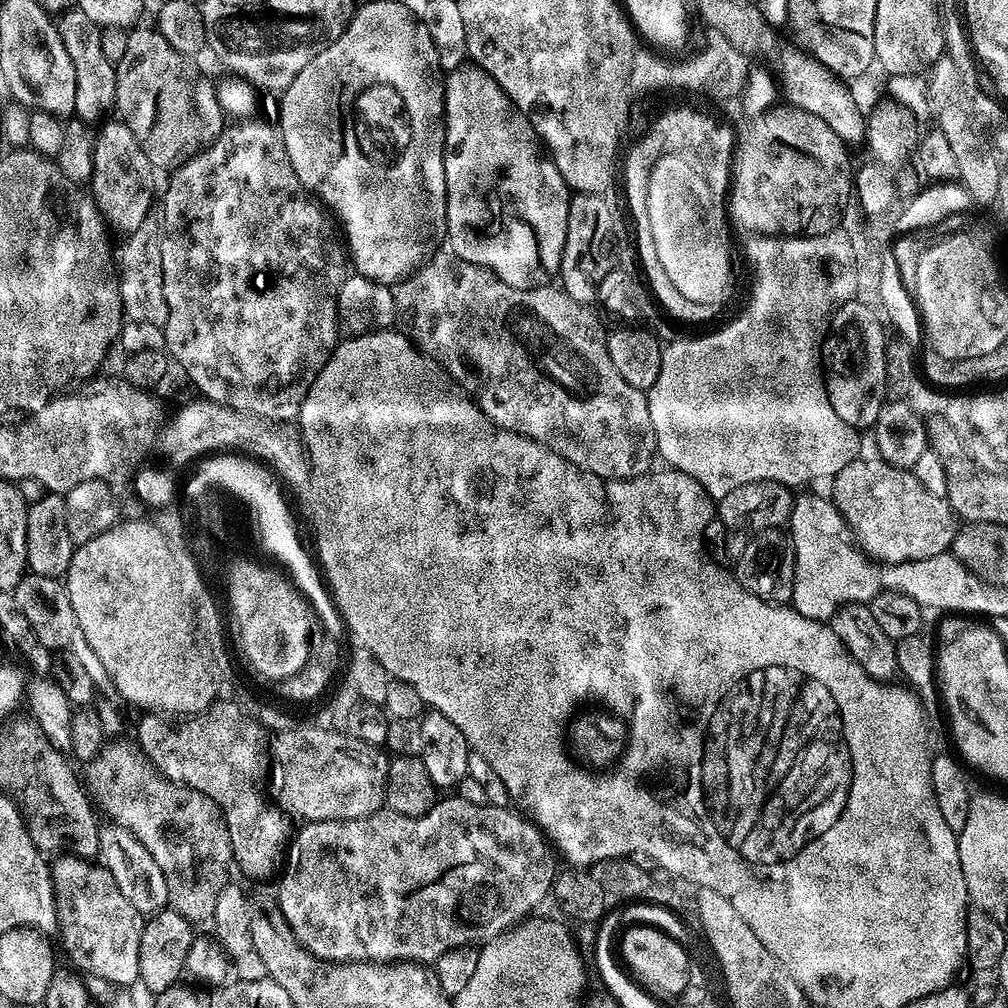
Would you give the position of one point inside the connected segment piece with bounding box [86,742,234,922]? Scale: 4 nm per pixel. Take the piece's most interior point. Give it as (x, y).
(185, 832)

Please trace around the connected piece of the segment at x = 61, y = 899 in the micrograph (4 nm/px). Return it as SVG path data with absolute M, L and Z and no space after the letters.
M57 856L51 861L52 889L56 892L56 923L58 937L75 965L83 975L102 978L108 984L130 988L140 977L138 954L141 953L142 930L145 917L123 897L114 878L99 863L81 860L79 856Z

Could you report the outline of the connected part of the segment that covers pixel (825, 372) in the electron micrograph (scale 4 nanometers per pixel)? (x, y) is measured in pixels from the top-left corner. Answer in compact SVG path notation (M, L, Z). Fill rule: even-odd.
M850 299L833 312L822 341L822 375L830 406L834 406L834 414L846 426L857 430L873 427L889 395L886 378L889 337L884 336L884 328L885 321L877 309Z

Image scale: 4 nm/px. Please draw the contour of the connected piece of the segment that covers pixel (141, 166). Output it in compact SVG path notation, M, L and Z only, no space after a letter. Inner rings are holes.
M119 118L106 120L99 125L101 128L95 133L90 195L104 215L109 229L116 231L117 228L120 234L127 234L138 230L138 226L142 226L142 222L150 218L151 212L148 211L151 208L153 211L154 201L158 196L158 172L152 167L150 158L146 158L138 138L134 138L134 134L130 132L130 126Z

